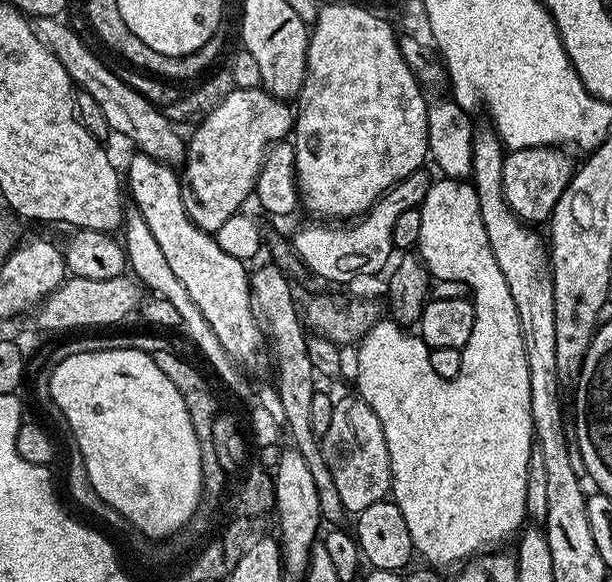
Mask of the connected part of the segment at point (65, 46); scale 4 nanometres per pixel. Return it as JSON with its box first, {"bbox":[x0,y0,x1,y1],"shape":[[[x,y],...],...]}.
{"bbox":[34,16,186,166],"shape":[[[37,16],[34,27],[40,39],[58,58],[66,72],[70,74],[73,85],[90,94],[98,102],[102,114],[106,114],[106,122],[113,133],[125,136],[132,144],[137,144],[139,151],[145,156],[154,158],[163,164],[180,166],[184,163],[186,140],[179,136],[177,125],[173,124],[157,105],[151,104],[145,96],[138,94],[121,78],[119,71],[107,68],[102,61],[86,46],[85,42],[72,28],[63,24],[63,19],[54,16]]]}

